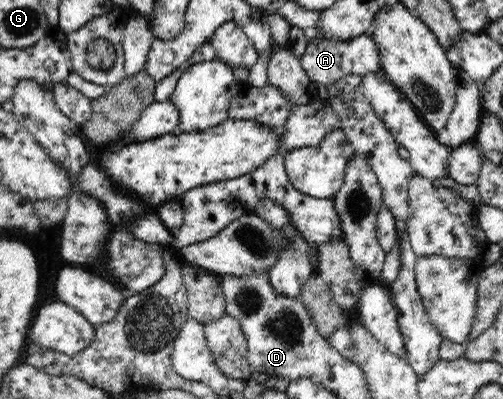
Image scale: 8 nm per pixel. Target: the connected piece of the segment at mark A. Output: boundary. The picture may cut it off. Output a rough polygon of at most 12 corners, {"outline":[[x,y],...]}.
{"outline":[[371,34],[308,38],[301,68],[313,84],[381,70]]}

